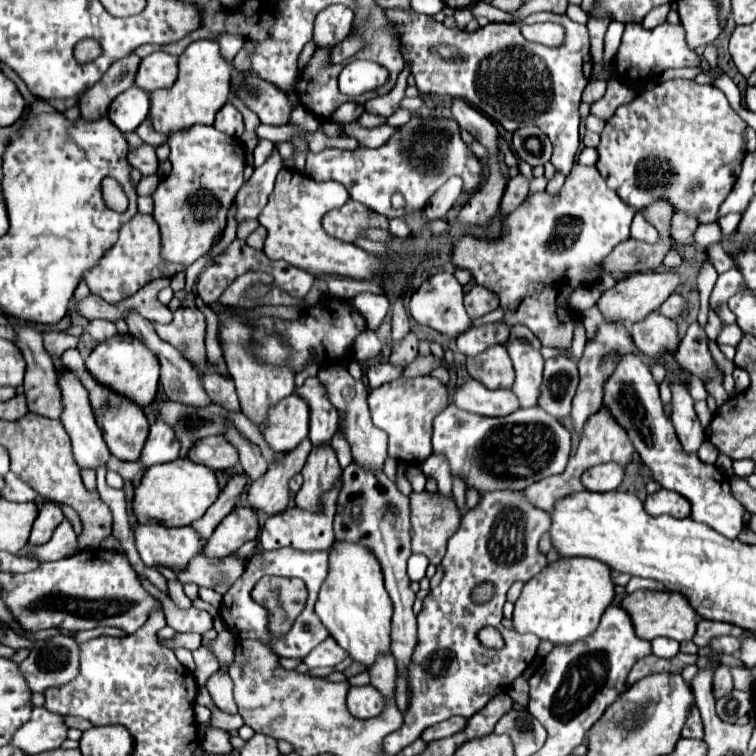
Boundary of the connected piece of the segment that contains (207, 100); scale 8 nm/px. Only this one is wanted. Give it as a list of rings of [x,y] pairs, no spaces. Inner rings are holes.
[[[202,39],[190,43],[180,55],[178,67],[178,79],[170,89],[156,89],[154,93],[150,93],[150,117],[154,129],[166,135],[172,135],[196,123],[212,125],[216,113],[226,105],[230,95],[232,63],[222,57],[216,41]]]

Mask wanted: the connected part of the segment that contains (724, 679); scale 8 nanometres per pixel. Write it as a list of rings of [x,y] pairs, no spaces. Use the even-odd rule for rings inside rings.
[[[720,663],[720,667],[714,671],[714,697],[722,697],[734,689],[732,685],[732,675],[730,675],[730,665]]]

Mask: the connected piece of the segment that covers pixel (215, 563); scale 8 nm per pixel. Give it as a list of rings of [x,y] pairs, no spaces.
[[[204,555],[194,557],[186,567],[176,569],[176,577],[180,583],[196,583],[200,587],[210,587],[218,593],[226,593],[232,583],[244,573],[246,561],[224,557],[224,559],[208,559]]]

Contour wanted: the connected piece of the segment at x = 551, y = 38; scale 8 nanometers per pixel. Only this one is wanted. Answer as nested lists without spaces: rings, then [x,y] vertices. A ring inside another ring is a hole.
[[[514,17],[514,23],[520,25],[522,35],[524,35],[528,41],[542,43],[542,45],[548,45],[548,47],[556,47],[556,45],[561,45],[564,41],[565,31],[561,25],[551,22],[526,25],[526,23],[522,23],[518,17]]]

